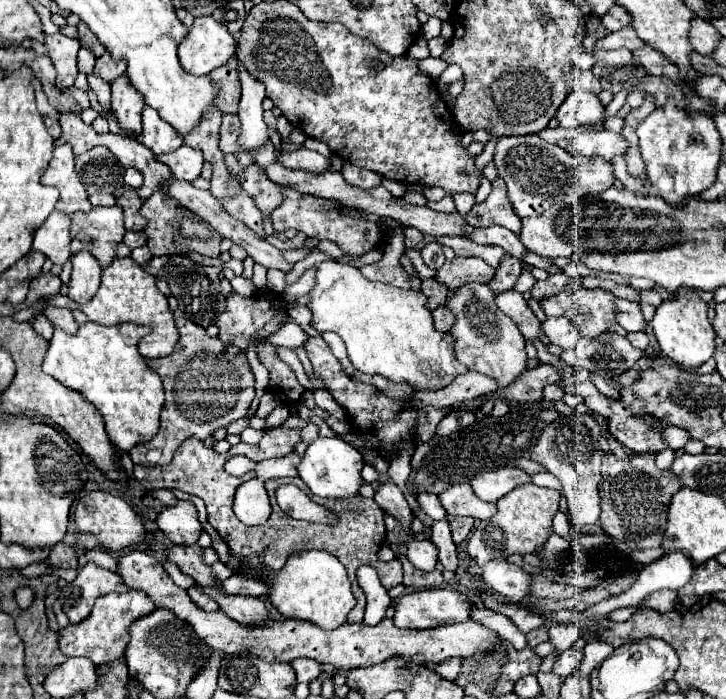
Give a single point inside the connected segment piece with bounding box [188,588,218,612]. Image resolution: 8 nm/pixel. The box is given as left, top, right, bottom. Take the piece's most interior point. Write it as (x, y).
(201, 600)

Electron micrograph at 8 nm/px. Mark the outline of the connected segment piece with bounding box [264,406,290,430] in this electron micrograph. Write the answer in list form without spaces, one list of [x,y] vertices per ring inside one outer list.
[[[278,406],[278,408],[274,408],[270,414],[268,414],[268,418],[266,418],[266,430],[268,428],[276,428],[276,426],[280,426],[280,422],[282,420],[286,420],[290,416],[290,410],[286,408],[286,406]]]

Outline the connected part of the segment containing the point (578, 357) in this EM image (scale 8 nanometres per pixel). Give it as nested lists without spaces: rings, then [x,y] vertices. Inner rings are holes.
[[[608,332],[600,338],[580,338],[576,348],[564,352],[560,358],[574,368],[582,366],[602,374],[602,378],[616,378],[630,370],[642,356],[644,352],[634,348],[626,336]]]

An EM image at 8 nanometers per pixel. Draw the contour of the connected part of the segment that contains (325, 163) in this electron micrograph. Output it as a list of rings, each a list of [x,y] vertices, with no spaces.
[[[306,148],[288,152],[288,154],[280,154],[278,162],[282,162],[286,168],[306,170],[310,174],[322,174],[330,168],[330,160],[326,156],[322,156],[314,150],[306,150]]]

